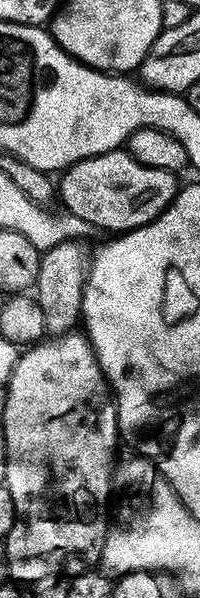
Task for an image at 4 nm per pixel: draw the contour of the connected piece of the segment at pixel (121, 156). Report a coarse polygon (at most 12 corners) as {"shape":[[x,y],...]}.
{"shape":[[124,150],[79,160],[58,196],[123,234],[176,198],[167,168]]}

